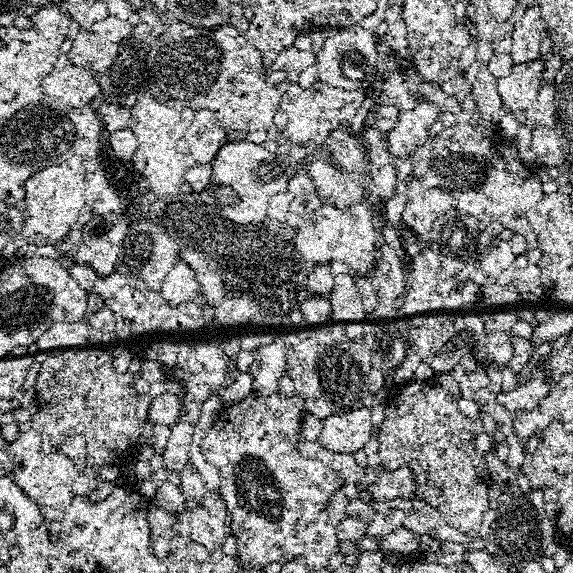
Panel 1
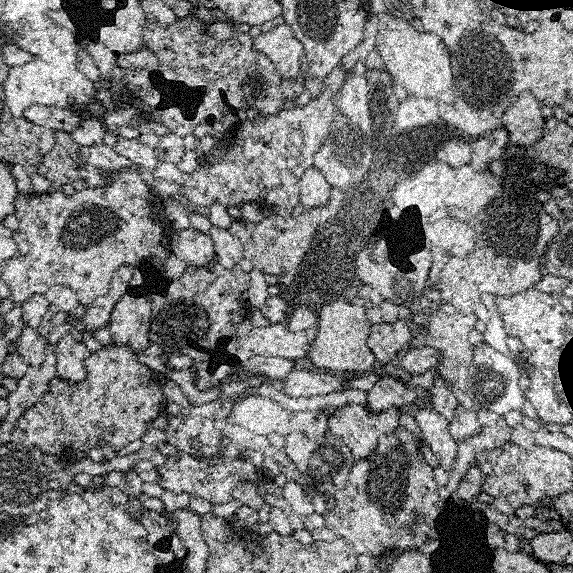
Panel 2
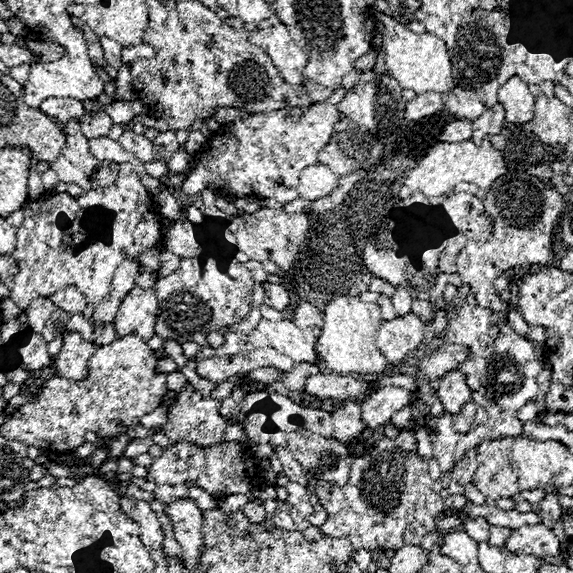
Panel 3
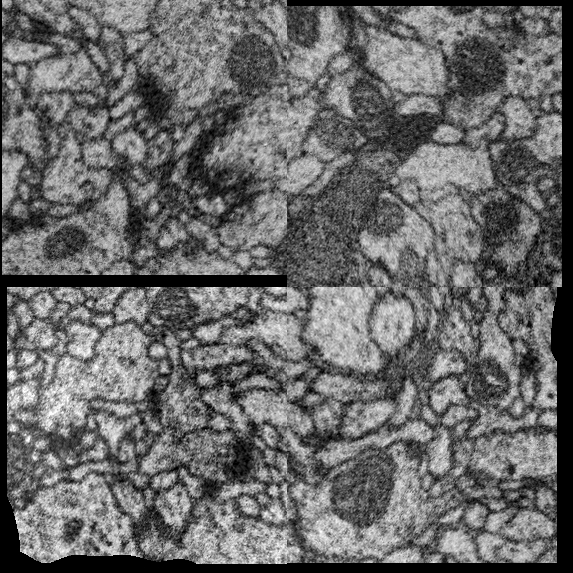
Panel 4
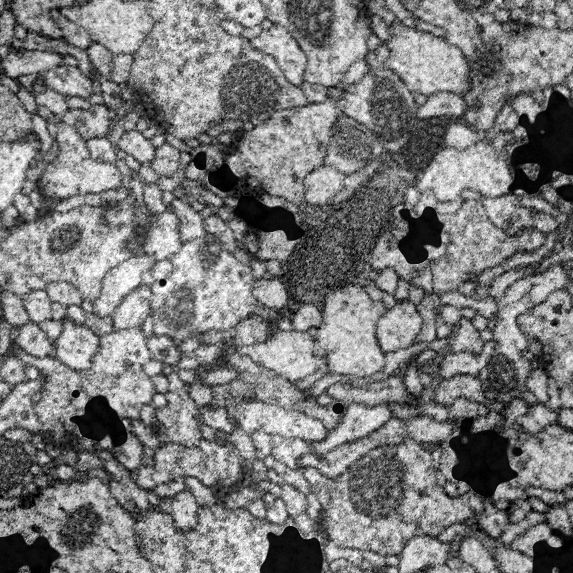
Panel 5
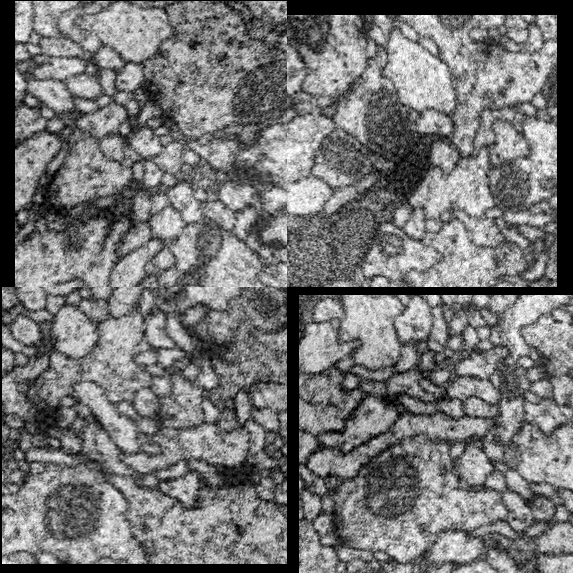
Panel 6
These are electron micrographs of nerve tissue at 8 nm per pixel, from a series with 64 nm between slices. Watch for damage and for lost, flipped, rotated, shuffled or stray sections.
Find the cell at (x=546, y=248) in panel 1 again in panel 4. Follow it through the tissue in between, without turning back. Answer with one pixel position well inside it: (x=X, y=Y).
(x=222, y=550)

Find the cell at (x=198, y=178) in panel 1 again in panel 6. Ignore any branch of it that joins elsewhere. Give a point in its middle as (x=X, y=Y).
(x=416, y=228)

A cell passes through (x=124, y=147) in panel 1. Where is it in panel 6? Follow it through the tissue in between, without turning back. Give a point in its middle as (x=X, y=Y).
(x=444, y=155)

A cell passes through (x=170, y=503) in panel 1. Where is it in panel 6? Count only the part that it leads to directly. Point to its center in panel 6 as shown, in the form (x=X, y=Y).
(x=106, y=121)

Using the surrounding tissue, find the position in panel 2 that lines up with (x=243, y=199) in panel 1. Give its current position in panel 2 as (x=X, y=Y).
(x=375, y=266)

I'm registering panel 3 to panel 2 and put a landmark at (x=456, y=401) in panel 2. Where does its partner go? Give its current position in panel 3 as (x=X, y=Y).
(x=466, y=400)

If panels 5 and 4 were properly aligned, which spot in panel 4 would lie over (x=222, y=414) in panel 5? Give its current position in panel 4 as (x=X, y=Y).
(x=223, y=394)

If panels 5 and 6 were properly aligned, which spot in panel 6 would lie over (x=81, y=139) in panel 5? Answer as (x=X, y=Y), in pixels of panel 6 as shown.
(x=92, y=143)

